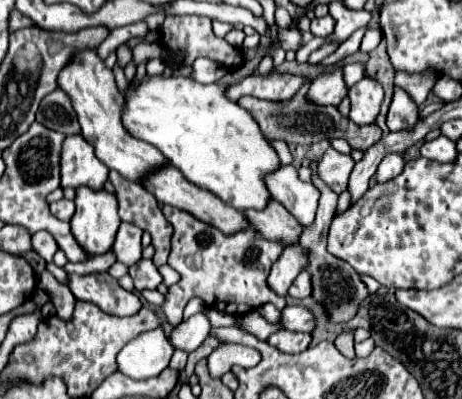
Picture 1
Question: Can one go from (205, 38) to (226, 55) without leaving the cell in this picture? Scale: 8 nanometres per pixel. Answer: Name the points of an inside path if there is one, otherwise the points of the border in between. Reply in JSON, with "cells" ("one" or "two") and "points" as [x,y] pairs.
{"cells":"one","points":[[217,44]]}

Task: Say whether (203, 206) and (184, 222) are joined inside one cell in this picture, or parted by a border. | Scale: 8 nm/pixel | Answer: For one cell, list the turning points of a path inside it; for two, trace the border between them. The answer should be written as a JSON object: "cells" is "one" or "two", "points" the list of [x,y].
{"cells":"two","points":[[162,206],[176,207],[177,209],[188,211],[197,219],[213,225],[213,227],[220,229],[227,235],[250,228]]}

